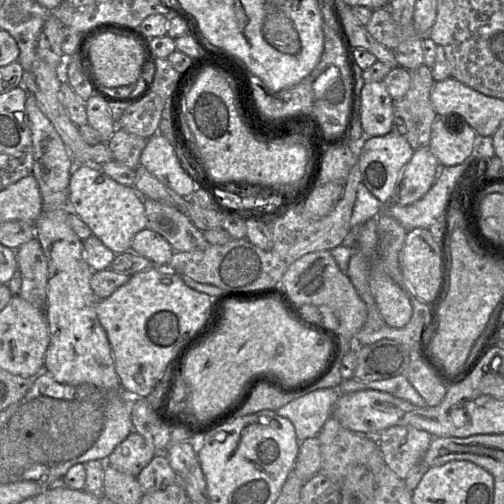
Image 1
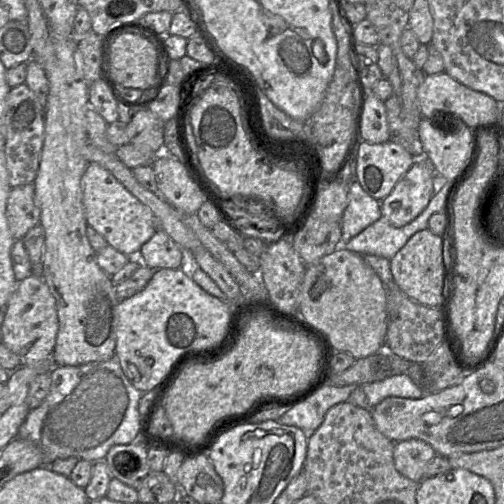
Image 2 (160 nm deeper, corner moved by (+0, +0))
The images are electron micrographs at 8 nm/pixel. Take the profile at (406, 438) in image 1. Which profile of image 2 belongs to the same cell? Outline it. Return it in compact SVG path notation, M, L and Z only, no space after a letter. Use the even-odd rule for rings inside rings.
M419 439L396 442L393 451L396 470L417 483L425 478L425 467L436 455L431 445Z

